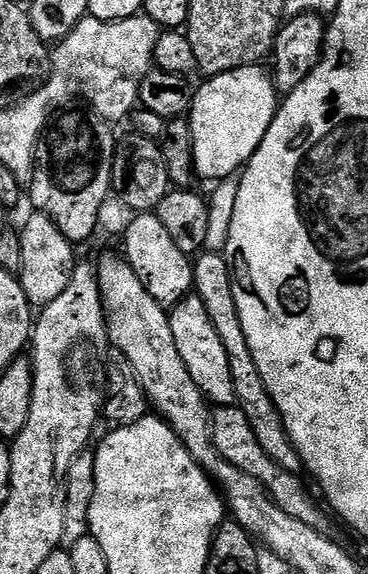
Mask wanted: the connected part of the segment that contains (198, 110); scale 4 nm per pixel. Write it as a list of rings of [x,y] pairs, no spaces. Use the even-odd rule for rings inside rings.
[[[252,64],[224,72],[218,76],[210,76],[193,94],[193,107],[187,113],[189,129],[193,135],[193,171],[205,180],[225,180],[233,171],[244,169],[255,150],[263,142],[271,122],[279,107],[279,93],[272,75],[264,72],[264,67]]]

